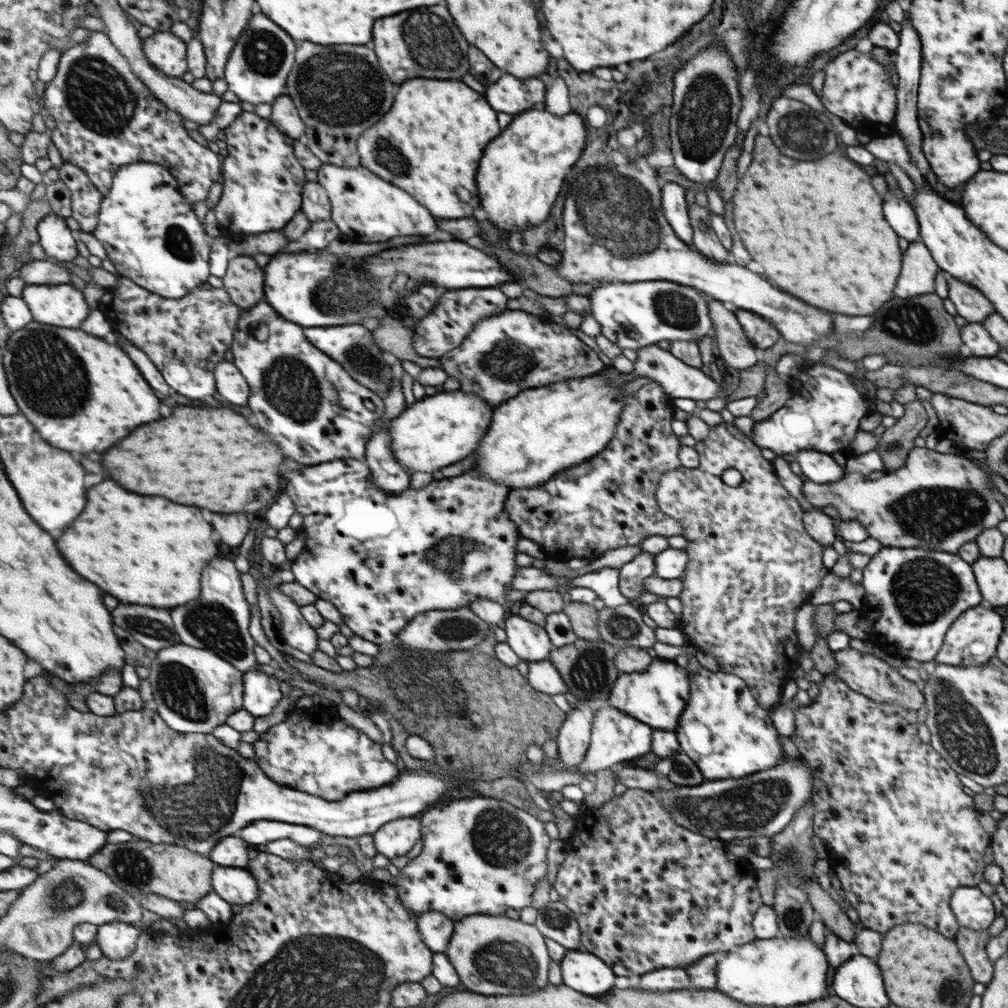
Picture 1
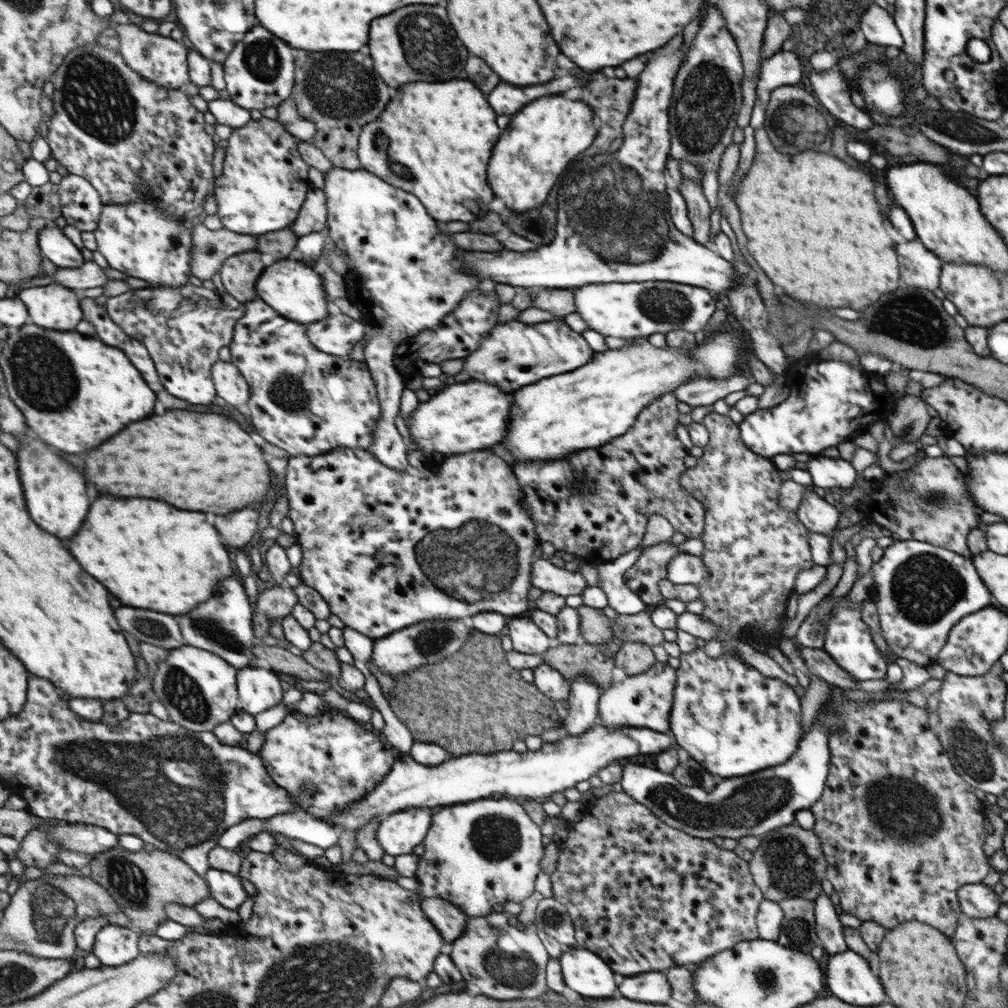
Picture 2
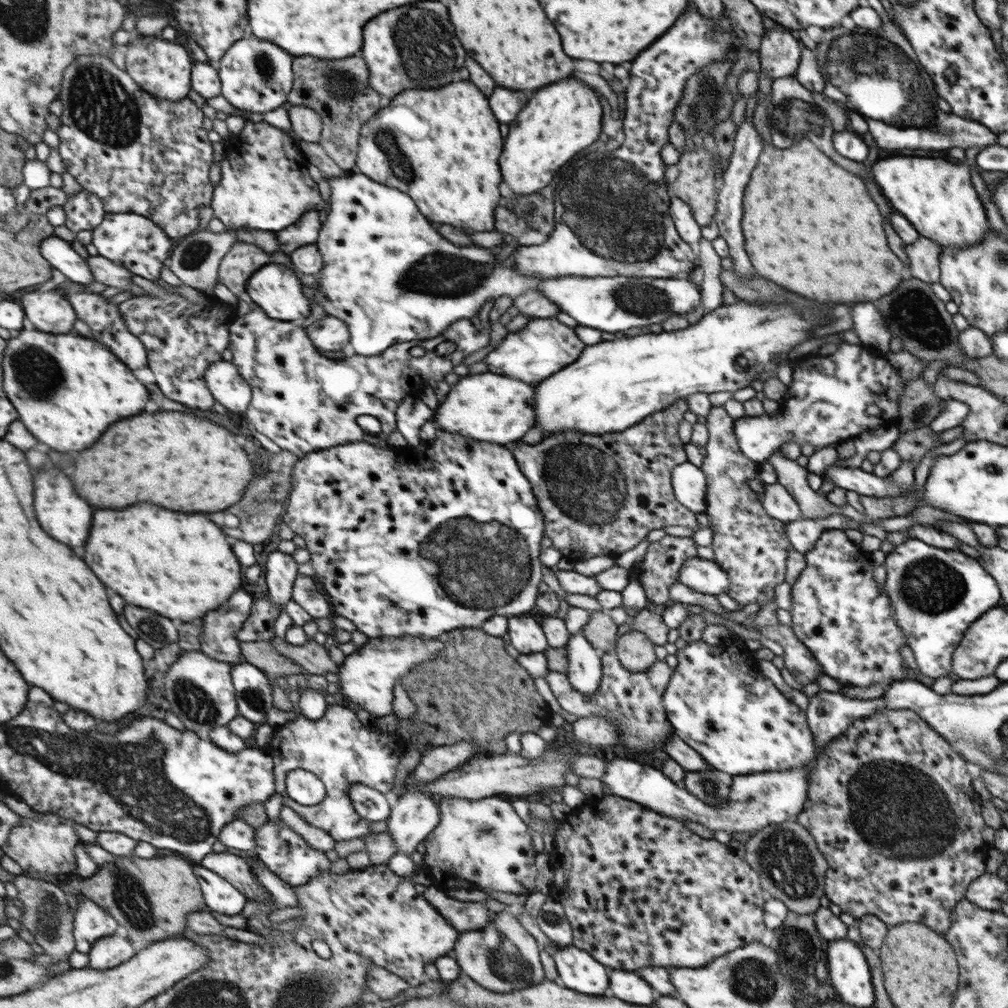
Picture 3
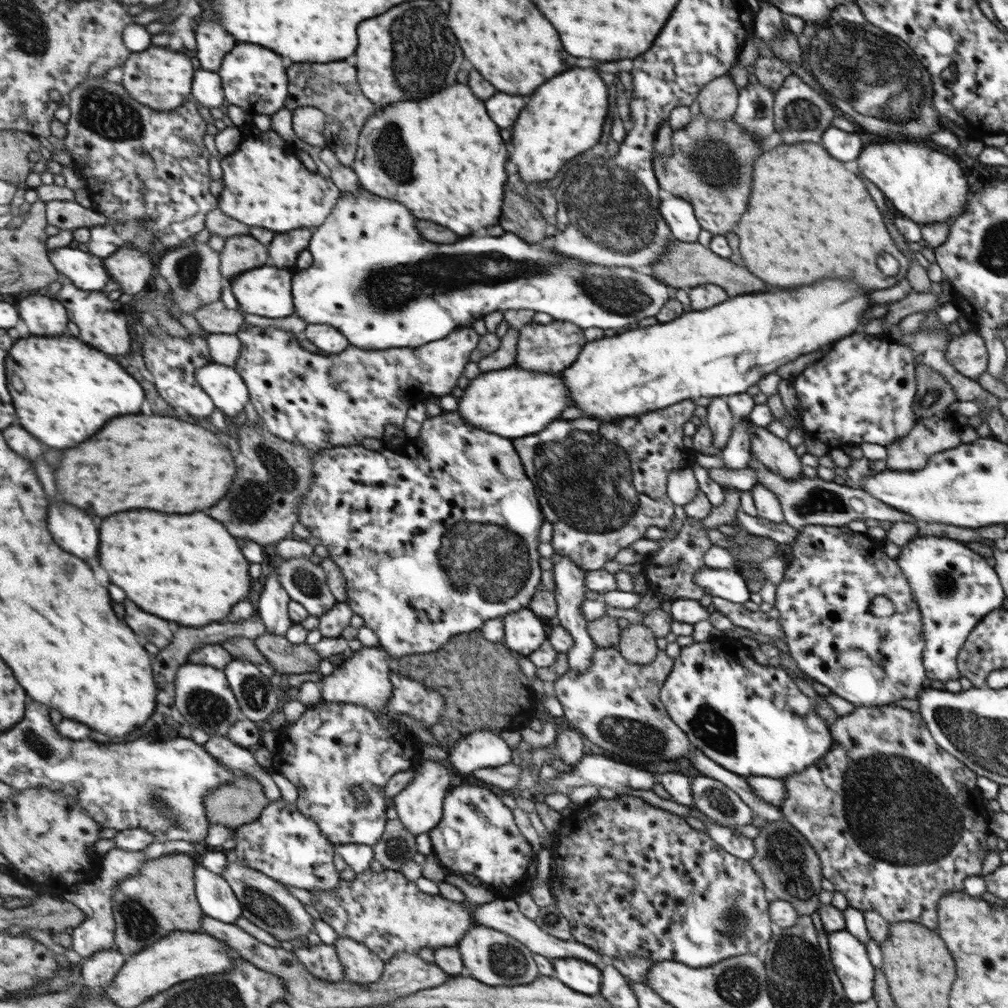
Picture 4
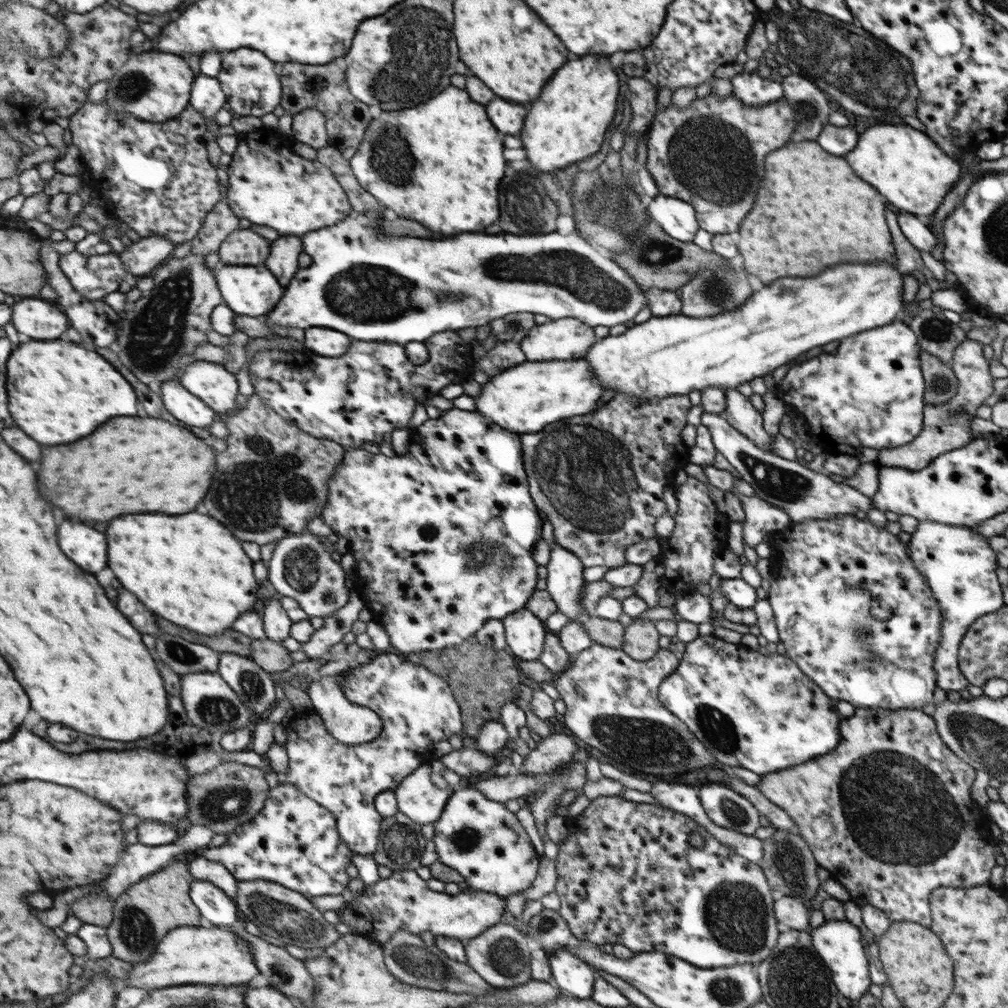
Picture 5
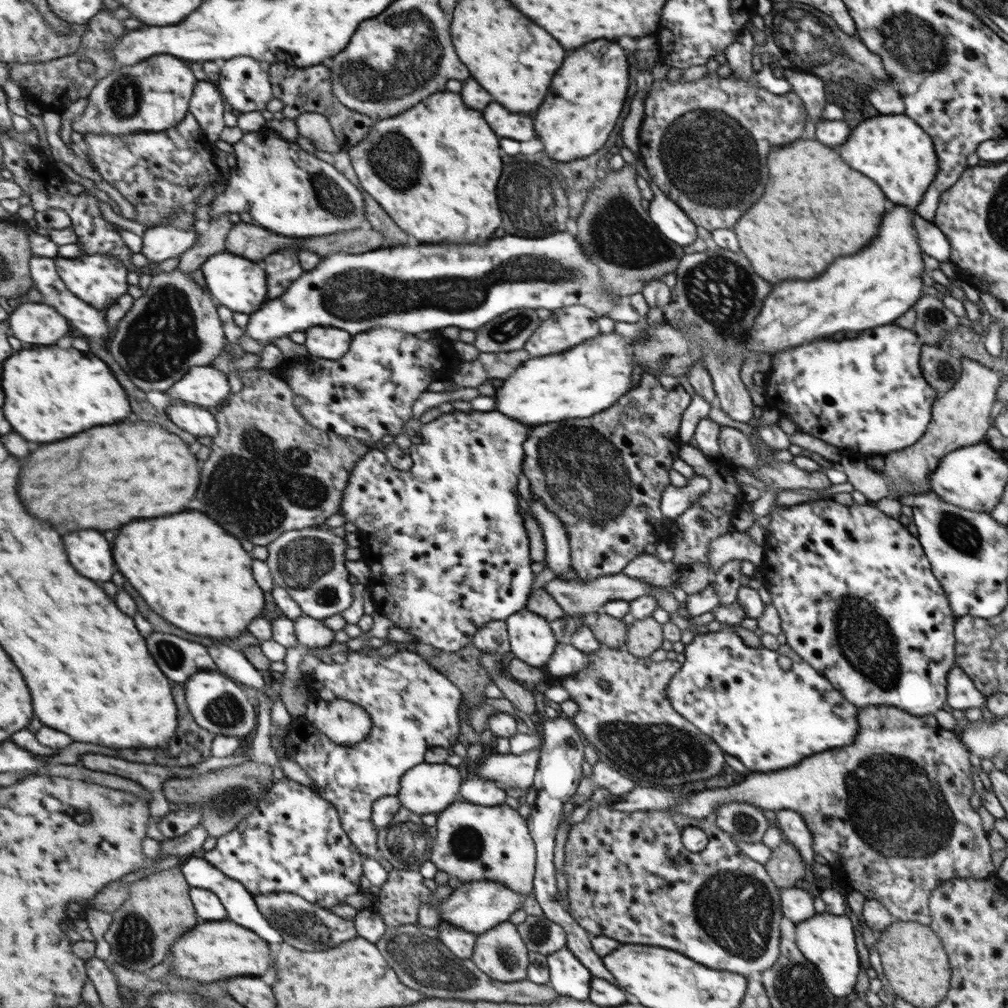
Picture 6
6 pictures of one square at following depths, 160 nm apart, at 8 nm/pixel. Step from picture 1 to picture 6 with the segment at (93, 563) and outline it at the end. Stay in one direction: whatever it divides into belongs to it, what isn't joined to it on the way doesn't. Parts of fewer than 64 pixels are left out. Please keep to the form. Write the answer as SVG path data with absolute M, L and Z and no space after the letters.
M203 512L129 522L117 532L115 562L157 614L191 634L237 638L265 608L265 594L253 578L251 554Z

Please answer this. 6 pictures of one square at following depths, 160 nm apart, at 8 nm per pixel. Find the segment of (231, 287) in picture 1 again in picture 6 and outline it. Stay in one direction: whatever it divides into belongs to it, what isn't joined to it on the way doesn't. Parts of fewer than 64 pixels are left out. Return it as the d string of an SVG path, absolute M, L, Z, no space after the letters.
M245 222L235 224L226 240L227 251L242 255L253 262L263 262L269 254L283 248L295 248L293 240L279 234L271 234L267 228Z

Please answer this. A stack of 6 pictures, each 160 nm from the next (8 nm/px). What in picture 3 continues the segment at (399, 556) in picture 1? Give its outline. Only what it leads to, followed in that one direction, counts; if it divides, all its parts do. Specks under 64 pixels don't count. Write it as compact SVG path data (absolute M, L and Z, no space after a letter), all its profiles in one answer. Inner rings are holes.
M437 430L435 439L431 442L433 444L425 448L427 464L423 466L423 470L415 472L413 468L413 472L403 474L403 484L401 484L401 474L387 472L387 446L377 447L365 442L353 442L310 452L301 456L294 466L294 488L282 522L304 539L306 549L311 553L310 564L316 571L315 577L325 585L334 615L350 620L356 630L368 638L421 638L421 640L430 641L445 633L449 634L455 629L480 628L483 621L495 615L506 617L519 616L519 612L529 613L533 604L537 604L535 598L538 598L537 588L541 582L539 580L541 564L537 560L537 554L539 554L539 540L543 536L543 518L536 505L531 485L521 474L513 455L503 445L475 441L447 430ZM429 448L431 448L431 454L429 454ZM437 454L441 454L439 466L435 464L435 460L439 460ZM457 518L469 518L469 526L467 522L457 522ZM437 542L439 542L439 550L437 550Z

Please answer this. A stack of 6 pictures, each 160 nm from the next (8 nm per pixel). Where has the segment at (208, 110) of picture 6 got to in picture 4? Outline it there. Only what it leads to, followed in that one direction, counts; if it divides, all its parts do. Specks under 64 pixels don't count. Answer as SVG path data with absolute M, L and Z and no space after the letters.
M200 68L198 72L195 73L192 96L208 109L224 109L228 104L221 75L218 72L203 68Z

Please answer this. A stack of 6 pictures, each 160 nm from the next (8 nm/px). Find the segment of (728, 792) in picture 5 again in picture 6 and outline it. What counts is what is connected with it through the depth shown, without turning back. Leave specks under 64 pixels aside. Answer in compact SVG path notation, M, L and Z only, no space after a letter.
M741 801L719 805L712 816L715 817L718 826L727 831L732 839L741 839L746 843L761 841L761 836L769 826L767 819L757 807Z

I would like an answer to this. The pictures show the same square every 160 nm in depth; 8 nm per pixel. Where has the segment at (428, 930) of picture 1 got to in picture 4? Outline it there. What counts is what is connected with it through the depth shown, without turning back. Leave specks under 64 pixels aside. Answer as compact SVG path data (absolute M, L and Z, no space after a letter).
M493 898L492 901L484 904L471 904L470 910L473 910L475 916L475 926L491 927L493 930L502 931L503 934L518 939L518 941L523 943L523 946L526 946L533 955L538 954L539 956L543 956L550 960L567 957L578 958L595 966L607 963L600 954L597 954L597 952L591 950L589 946L585 946L581 942L575 940L559 940L558 938L547 934L546 931L543 931L538 927L534 921L528 920L525 916L522 916L521 912L518 911L516 902L512 899Z

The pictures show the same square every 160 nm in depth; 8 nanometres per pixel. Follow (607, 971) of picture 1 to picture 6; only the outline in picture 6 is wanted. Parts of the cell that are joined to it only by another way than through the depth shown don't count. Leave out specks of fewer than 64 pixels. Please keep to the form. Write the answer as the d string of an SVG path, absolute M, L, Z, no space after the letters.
M566 948L556 950L545 957L548 980L557 995L575 1000L589 997L590 981L587 967L578 961L578 957Z

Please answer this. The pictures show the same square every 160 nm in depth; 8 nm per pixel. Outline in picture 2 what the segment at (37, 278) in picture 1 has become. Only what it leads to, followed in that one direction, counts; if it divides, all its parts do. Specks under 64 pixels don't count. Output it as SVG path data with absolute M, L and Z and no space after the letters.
M87 261L81 268L57 267L53 280L67 288L75 288L79 293L86 288L103 287L109 282L107 274L94 261Z

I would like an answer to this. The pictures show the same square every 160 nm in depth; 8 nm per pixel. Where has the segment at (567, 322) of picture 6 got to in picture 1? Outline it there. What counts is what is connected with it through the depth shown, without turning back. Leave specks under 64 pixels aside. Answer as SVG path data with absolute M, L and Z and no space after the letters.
M507 308L479 320L456 348L436 361L440 362L439 368L447 377L459 381L458 390L483 394L481 397L487 398L491 406L497 406L527 388L593 375L606 368L595 351L561 325L544 316Z

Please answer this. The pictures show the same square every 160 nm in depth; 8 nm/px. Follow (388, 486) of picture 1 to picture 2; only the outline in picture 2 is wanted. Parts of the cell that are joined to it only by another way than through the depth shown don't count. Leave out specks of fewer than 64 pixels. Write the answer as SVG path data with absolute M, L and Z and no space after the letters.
M331 168L325 174L325 181L323 190L328 200L329 235L335 242L335 246L342 248L349 258L349 275L345 277L346 298L349 302L355 303L361 314L367 318L365 323L367 330L363 338L367 339L367 343L363 347L363 356L376 388L380 417L376 420L372 432L372 444L366 448L366 451L391 470L405 470L408 465L405 459L407 447L393 425L393 418L398 414L400 396L405 384L394 366L394 351L422 330L437 329L447 313L451 313L466 297L479 290L479 280L470 273L470 270L462 266L462 261L459 259L461 254L457 254L457 250L461 249L449 242L451 238L439 234L433 218L427 216L425 208L419 204L419 200L413 194L407 194L407 191L390 186L377 175L361 168L356 170Z

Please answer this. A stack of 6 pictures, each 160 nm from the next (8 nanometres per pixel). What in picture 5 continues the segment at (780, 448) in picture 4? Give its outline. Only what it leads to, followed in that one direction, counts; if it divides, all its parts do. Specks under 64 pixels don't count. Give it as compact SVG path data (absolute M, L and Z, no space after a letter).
M736 388L723 389L726 397L726 408L722 416L741 435L749 439L765 452L771 453L771 443L773 437L767 434L765 428L761 428L761 417L759 412Z

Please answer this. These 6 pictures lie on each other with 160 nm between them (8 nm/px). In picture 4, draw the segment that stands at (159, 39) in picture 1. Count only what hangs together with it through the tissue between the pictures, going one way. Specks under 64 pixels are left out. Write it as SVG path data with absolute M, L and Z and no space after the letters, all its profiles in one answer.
M151 46L145 52L133 52L131 58L123 64L121 83L141 104L158 111L178 109L185 105L192 95L191 82L194 82L195 68L191 64L191 59L184 53L163 46Z

